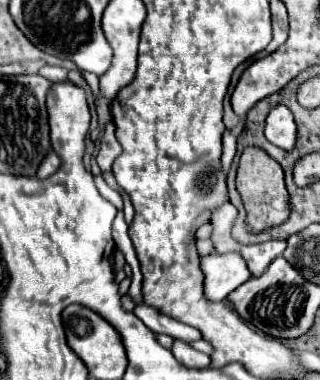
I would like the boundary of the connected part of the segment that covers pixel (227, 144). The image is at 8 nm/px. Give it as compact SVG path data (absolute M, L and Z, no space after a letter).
M224 132L222 142L224 142L224 152L222 152L222 170L228 172L228 170L230 170L230 164L232 164L232 158L234 158L234 154L236 154L236 138L230 136L228 132Z

